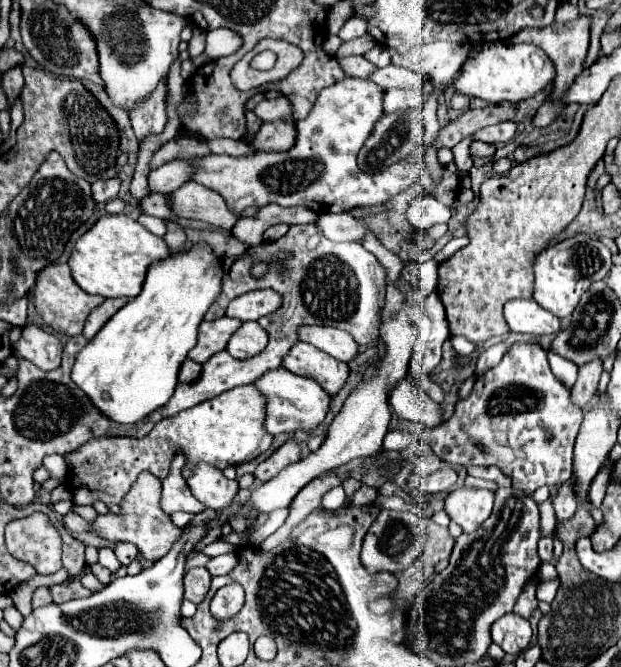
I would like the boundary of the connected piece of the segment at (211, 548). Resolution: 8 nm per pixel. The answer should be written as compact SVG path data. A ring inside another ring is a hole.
M216 540L201 551L197 551L196 549L194 549L193 551L191 551L191 553L189 553L189 555L187 555L187 559L192 558L194 555L199 553L205 554L208 557L212 558L212 557L216 557L218 555L224 554L226 552L228 553L233 551L234 551L234 546L232 544L228 542L227 543L223 542L221 540L219 541Z

